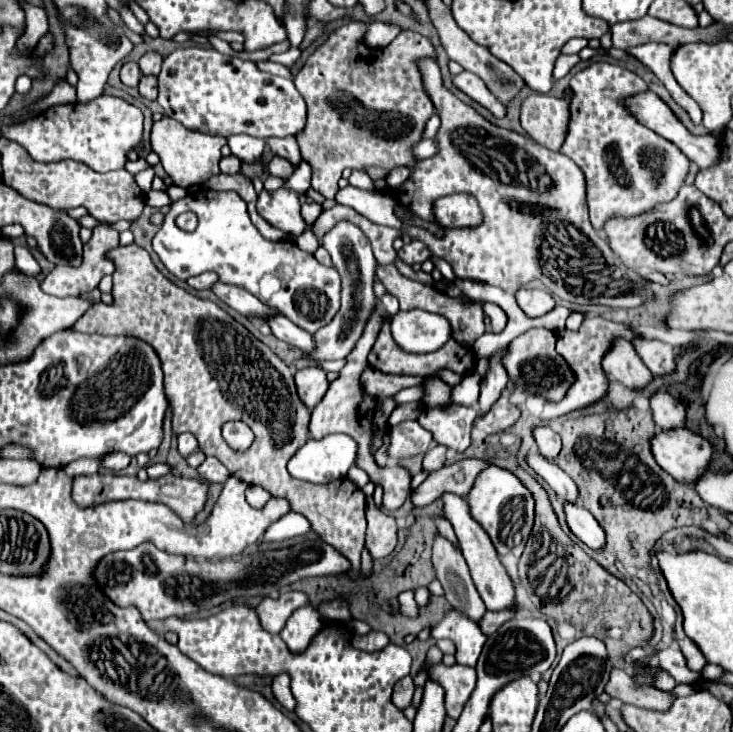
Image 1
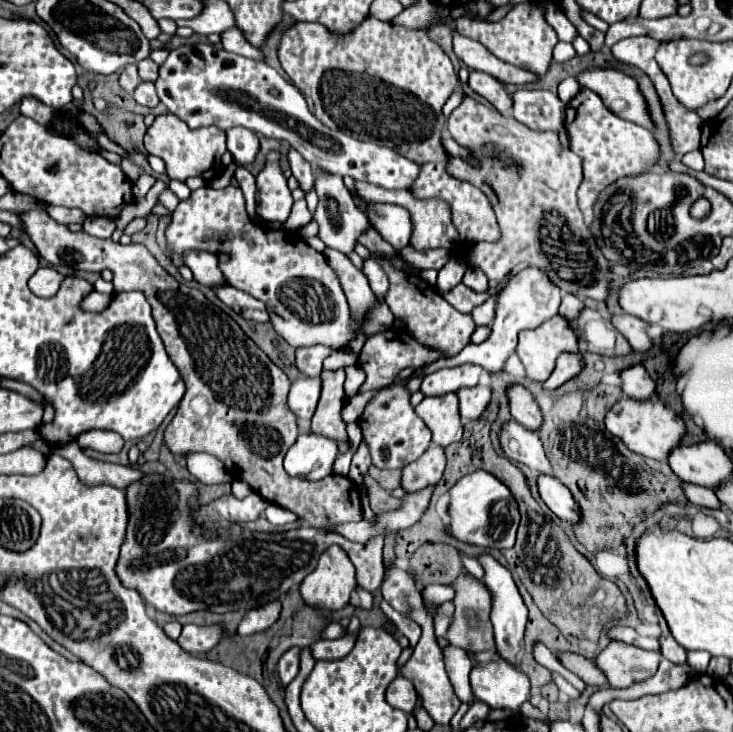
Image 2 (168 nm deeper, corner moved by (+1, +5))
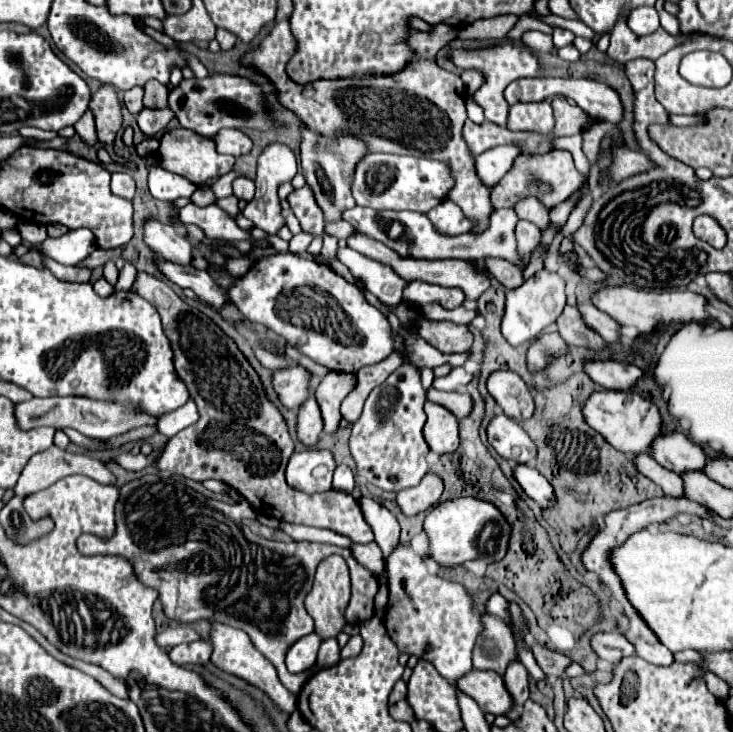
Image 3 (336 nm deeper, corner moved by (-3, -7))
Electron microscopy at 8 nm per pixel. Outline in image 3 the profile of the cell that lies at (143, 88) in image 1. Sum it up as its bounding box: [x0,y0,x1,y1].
[137,108,175,136]

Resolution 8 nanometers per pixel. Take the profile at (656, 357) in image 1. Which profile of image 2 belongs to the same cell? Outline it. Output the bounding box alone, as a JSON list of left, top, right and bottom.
[613,314,653,354]

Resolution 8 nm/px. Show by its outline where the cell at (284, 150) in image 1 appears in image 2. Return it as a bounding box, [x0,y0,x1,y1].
[287,148,315,192]

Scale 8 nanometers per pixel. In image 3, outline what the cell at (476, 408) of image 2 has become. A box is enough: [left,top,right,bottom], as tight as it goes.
[427,386,473,418]

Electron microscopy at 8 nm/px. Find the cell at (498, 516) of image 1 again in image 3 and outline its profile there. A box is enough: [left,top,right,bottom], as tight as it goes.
[423,498,509,568]

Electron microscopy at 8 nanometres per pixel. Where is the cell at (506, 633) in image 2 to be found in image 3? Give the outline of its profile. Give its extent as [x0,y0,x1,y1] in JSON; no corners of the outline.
[505,662,529,708]

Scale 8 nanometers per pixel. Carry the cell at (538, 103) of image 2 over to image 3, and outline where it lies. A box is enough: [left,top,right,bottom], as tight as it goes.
[507,100,553,134]

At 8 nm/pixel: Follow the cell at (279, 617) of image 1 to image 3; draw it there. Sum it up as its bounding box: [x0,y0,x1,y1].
[209,620,297,714]

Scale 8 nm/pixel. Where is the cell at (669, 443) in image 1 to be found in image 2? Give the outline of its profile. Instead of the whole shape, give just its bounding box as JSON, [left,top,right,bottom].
[605,398,685,462]

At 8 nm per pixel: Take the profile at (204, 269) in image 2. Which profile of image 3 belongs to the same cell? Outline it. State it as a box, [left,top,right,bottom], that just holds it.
[143,216,191,264]

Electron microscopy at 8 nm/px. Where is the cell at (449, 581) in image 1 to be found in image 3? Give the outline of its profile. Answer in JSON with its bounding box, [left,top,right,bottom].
[473,614,517,674]

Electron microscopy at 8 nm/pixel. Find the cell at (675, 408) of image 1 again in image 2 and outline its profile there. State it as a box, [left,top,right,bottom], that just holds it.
[621,366,657,400]

